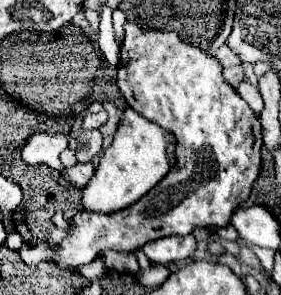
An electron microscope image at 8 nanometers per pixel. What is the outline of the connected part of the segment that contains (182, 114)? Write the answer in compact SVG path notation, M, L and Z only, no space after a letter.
M131 22L125 24L125 40L121 46L121 64L117 74L117 86L127 100L127 104L145 116L151 122L157 122L177 138L175 156L177 162L169 170L169 174L149 190L135 204L115 210L109 214L81 210L73 216L69 226L69 236L59 244L61 254L55 260L61 268L77 268L79 264L87 264L93 258L101 256L105 250L137 250L141 244L147 244L165 236L187 236L195 228L221 228L227 226L233 210L247 200L251 192L251 184L259 176L261 170L261 124L249 104L237 94L237 90L223 78L221 62L183 42L175 32L161 30L141 30Z

